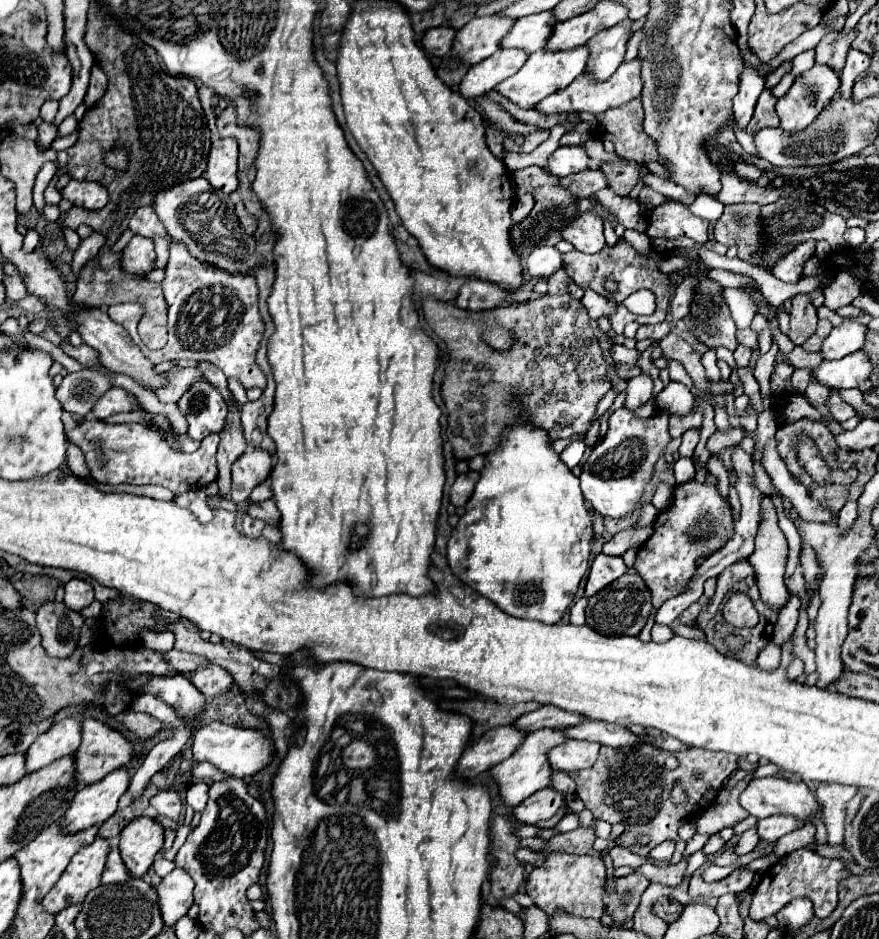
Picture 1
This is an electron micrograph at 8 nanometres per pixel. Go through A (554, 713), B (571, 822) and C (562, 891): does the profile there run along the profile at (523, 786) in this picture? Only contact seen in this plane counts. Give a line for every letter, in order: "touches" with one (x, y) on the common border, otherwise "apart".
A: touches (544, 726)
B: apart
C: apart

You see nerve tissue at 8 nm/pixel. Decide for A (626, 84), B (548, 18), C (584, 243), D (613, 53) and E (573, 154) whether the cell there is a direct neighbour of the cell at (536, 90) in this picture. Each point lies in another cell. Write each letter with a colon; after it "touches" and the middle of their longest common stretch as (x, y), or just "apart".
A: touches (559, 90)
B: touches (537, 50)
C: apart
D: touches (589, 56)
E: apart

